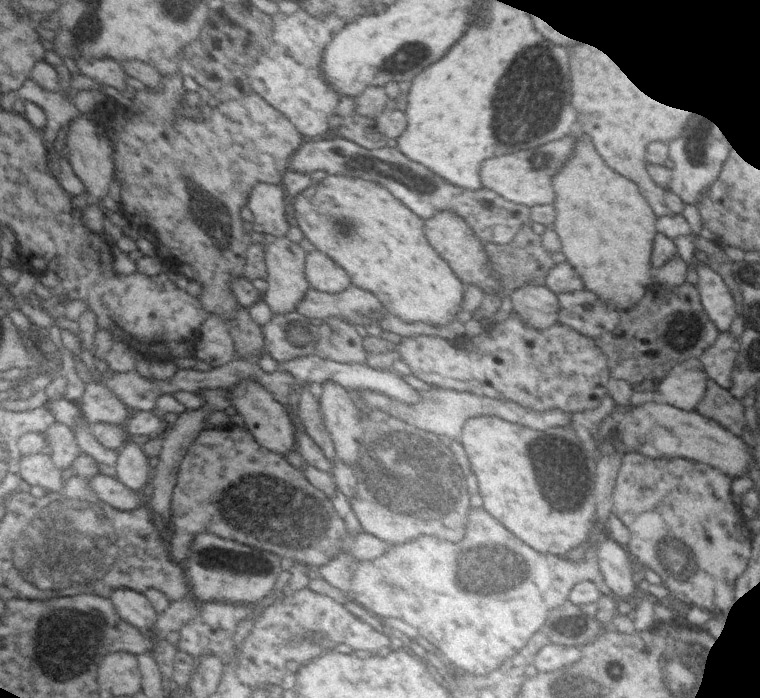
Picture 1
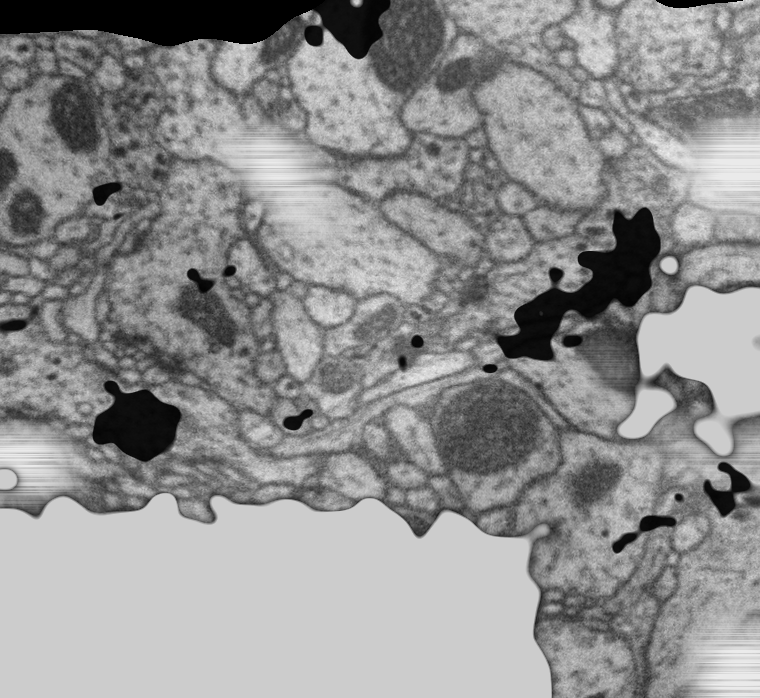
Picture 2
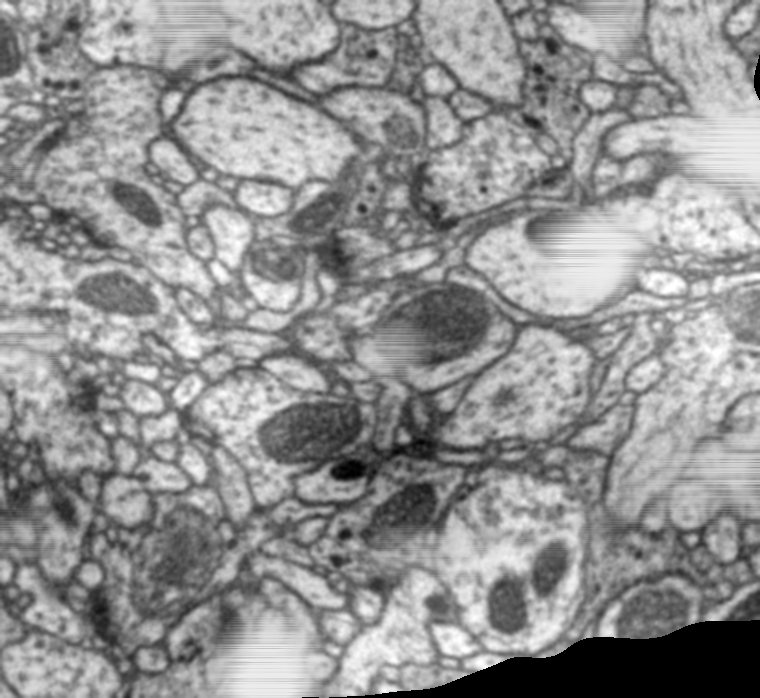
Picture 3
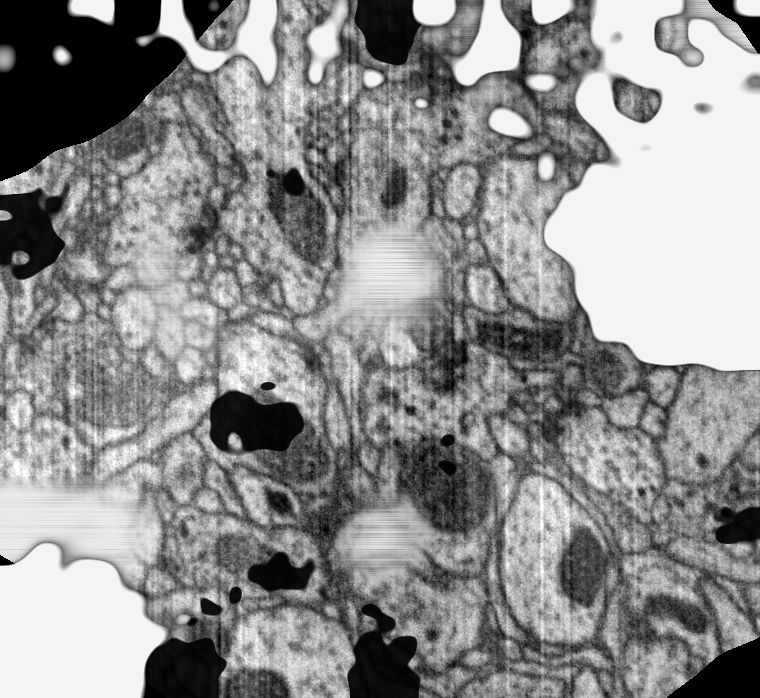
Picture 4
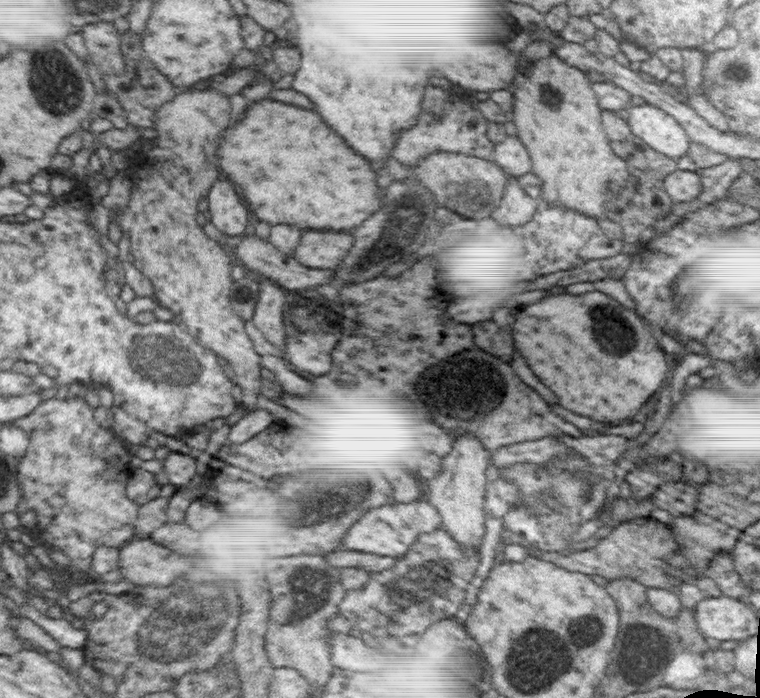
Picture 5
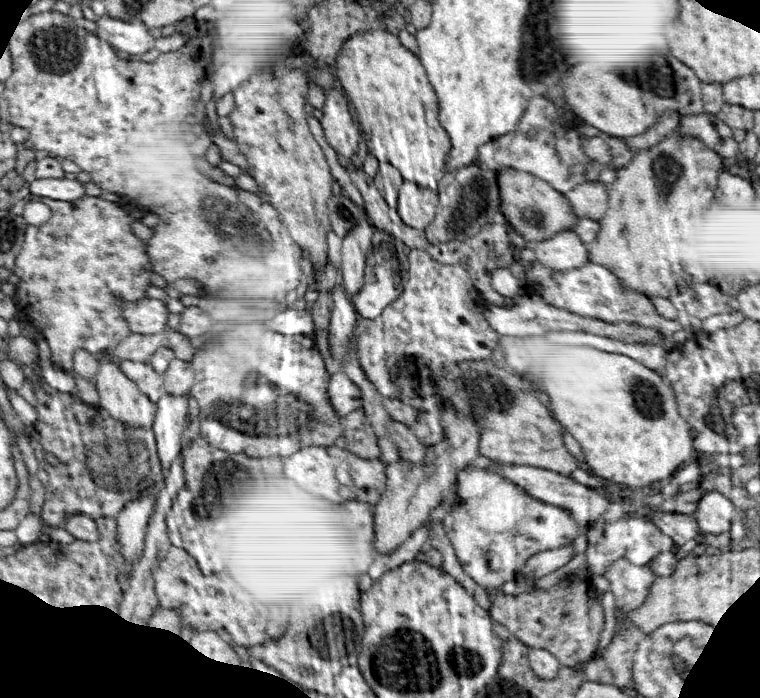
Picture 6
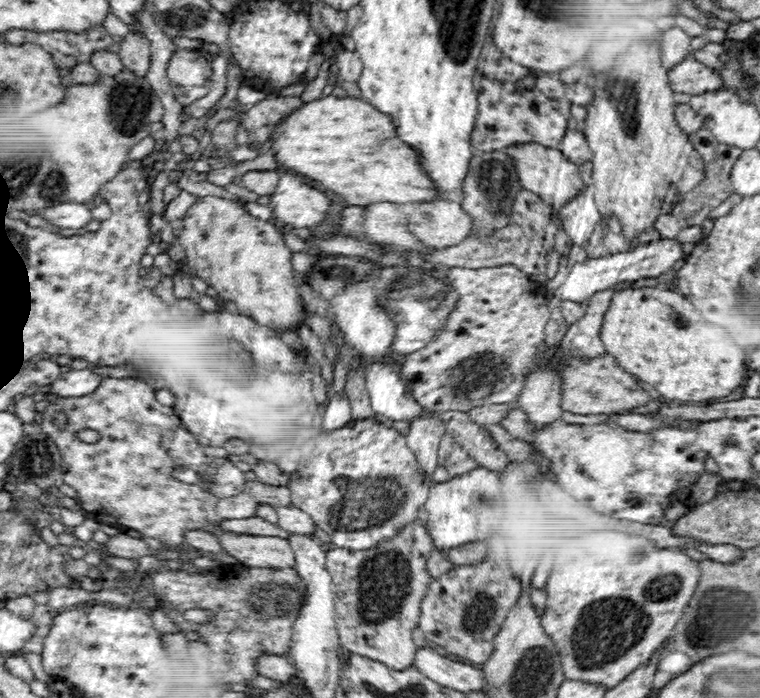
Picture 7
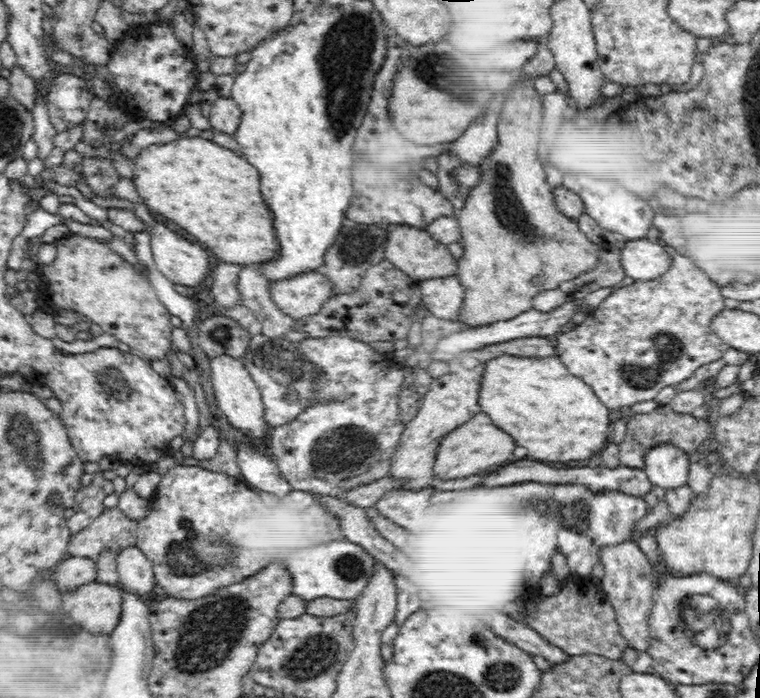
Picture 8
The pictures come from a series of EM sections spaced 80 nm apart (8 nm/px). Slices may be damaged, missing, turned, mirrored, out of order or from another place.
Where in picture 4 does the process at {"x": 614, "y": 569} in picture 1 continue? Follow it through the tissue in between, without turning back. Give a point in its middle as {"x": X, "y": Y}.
{"x": 589, "y": 697}

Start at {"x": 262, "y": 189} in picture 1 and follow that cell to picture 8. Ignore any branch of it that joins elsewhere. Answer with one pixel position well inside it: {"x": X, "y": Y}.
{"x": 183, "y": 264}

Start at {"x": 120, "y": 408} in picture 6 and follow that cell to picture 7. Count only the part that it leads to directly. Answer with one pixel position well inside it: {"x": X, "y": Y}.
{"x": 261, "y": 552}

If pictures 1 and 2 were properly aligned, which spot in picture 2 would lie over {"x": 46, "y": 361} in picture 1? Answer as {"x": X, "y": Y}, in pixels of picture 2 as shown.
{"x": 99, "y": 491}

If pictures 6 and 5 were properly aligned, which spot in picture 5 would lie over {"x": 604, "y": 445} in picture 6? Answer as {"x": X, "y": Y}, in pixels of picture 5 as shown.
{"x": 587, "y": 392}

